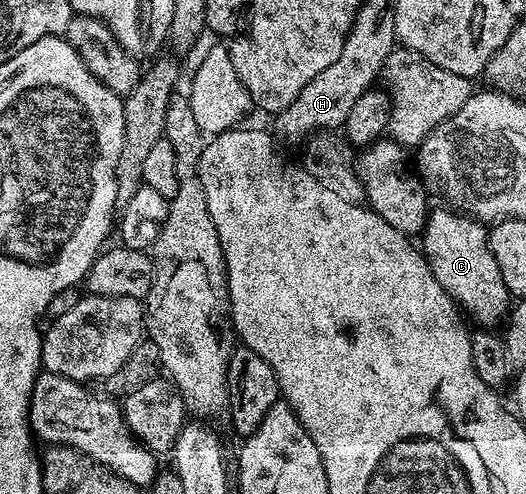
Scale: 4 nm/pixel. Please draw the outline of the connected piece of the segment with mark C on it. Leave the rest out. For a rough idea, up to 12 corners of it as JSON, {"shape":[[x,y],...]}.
{"shape":[[429,212],[422,252],[440,289],[477,326],[510,294],[485,222]]}

